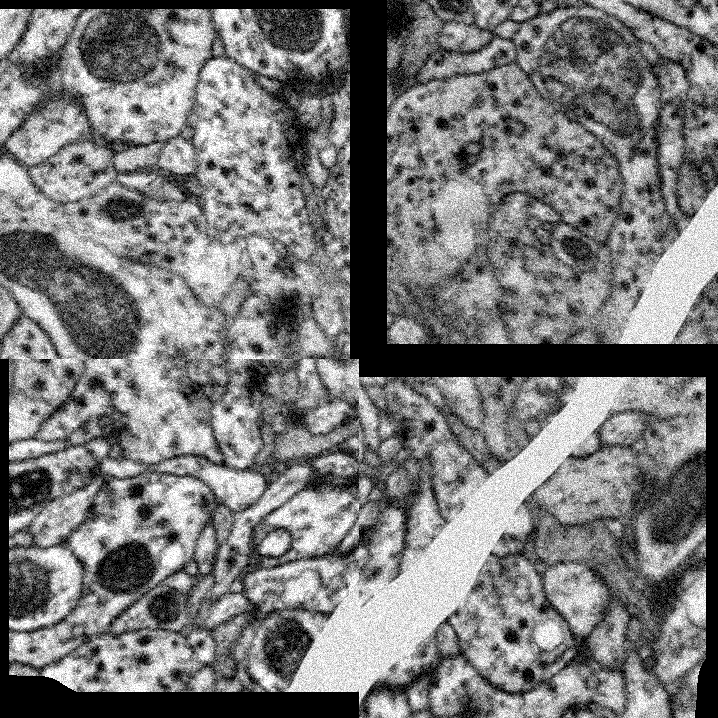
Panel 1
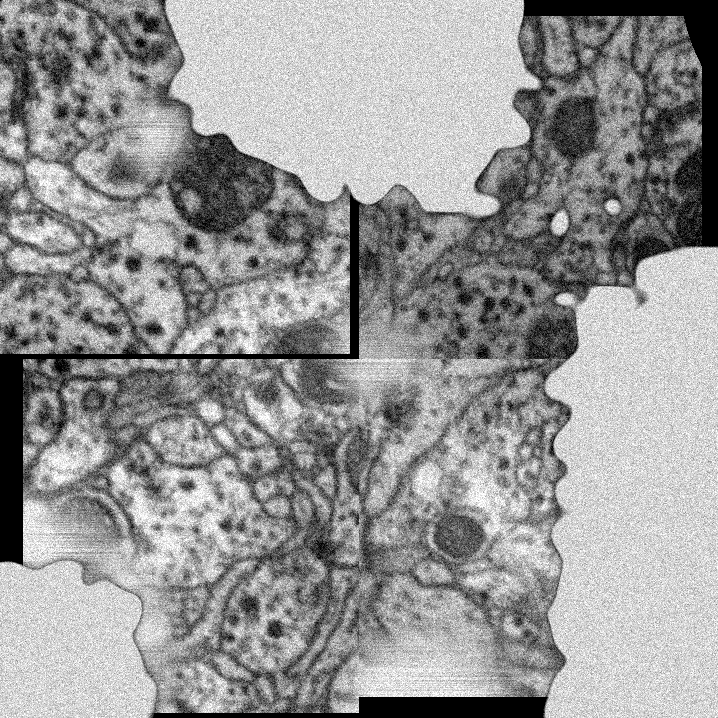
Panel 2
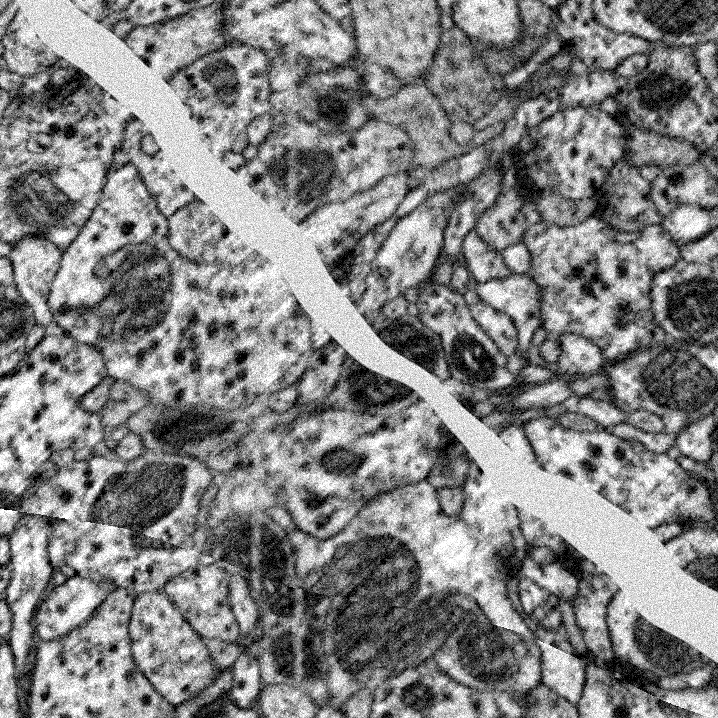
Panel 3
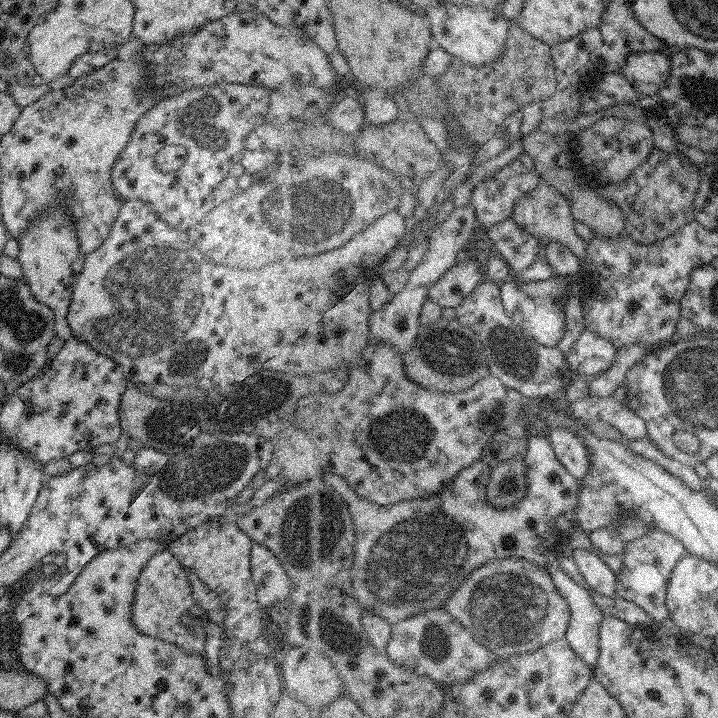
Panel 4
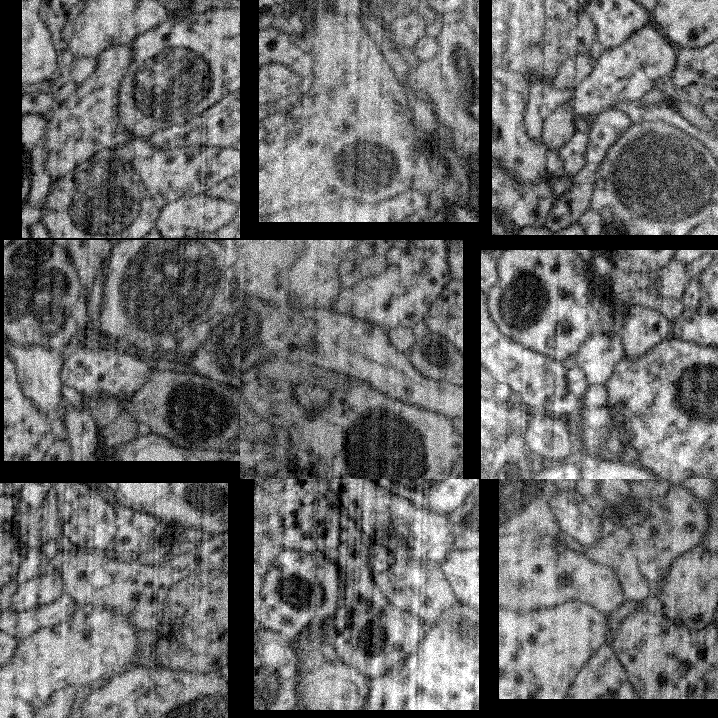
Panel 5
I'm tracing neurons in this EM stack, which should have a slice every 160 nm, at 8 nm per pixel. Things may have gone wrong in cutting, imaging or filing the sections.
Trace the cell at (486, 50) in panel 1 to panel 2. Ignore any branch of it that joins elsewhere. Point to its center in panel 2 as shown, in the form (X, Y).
(587, 137)

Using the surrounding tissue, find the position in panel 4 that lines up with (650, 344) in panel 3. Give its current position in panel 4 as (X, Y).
(675, 347)

